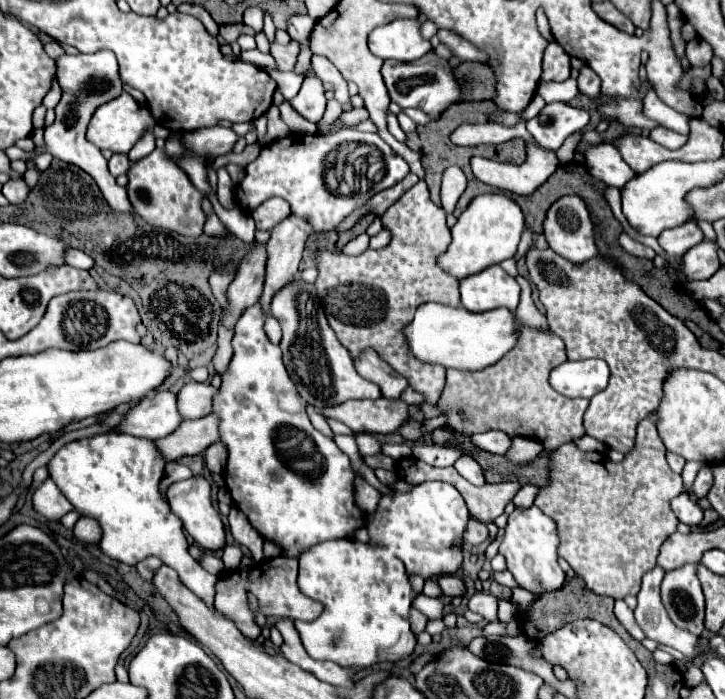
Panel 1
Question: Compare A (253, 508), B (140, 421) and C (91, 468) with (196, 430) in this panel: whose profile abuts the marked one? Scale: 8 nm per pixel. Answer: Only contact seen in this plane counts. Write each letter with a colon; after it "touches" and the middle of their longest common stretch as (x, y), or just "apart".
A: touches (217, 425)
B: touches (169, 433)
C: touches (158, 452)

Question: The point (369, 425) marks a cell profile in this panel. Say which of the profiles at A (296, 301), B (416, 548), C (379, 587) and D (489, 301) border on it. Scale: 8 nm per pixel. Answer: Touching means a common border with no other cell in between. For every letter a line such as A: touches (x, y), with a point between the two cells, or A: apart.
A: touches (348, 400)
B: apart
C: apart
D: apart

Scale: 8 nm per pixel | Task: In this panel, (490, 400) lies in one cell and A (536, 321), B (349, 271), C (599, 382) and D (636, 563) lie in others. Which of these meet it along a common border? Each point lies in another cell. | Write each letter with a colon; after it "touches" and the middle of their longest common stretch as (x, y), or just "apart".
A: touches (531, 326)
B: touches (442, 388)
C: touches (560, 392)
D: touches (562, 444)

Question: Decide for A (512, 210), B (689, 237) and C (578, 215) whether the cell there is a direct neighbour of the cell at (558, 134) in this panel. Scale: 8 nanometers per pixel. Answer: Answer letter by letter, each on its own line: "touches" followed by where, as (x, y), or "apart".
A: apart
B: apart
C: apart

